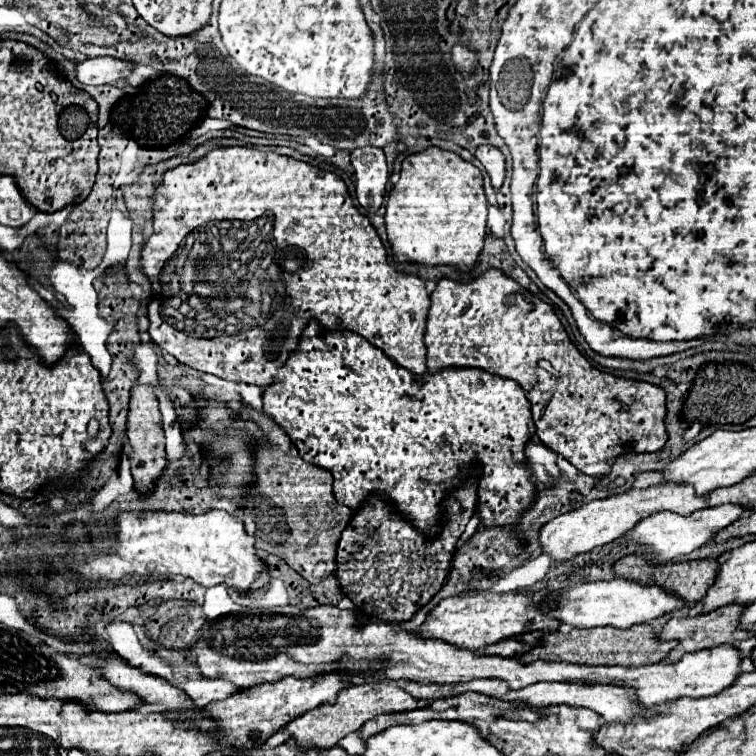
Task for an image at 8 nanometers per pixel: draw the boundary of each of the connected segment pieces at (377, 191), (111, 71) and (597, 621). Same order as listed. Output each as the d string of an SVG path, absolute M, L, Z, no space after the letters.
M364 146L352 152L356 174L356 198L368 212L378 212L388 182L388 164L382 148Z
M86 58L84 62L76 64L76 78L82 84L112 84L116 80L120 80L120 72L130 66L130 62L126 60L118 60L118 58Z
M614 578L608 582L580 582L570 586L568 590L560 592L558 608L550 610L546 604L542 604L544 612L554 614L564 624L576 626L576 628L596 628L596 626L614 626L620 630L626 630L634 624L646 624L650 620L656 620L668 612L680 610L688 606L682 598L674 596L672 592L660 588L660 586L648 586L638 584L626 578Z

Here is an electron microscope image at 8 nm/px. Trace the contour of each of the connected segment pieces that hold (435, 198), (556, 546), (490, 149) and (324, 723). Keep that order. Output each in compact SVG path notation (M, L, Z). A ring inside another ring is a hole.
M436 146L412 154L402 162L400 180L386 204L386 230L396 262L426 266L454 266L470 272L486 238L488 202L482 190L482 172L454 152Z
M664 482L658 486L644 488L644 490L632 488L628 492L610 496L606 500L592 500L574 512L554 518L550 524L542 526L540 544L542 544L544 554L550 554L554 560L568 560L576 554L590 552L596 546L604 546L604 544L610 544L614 540L622 538L628 530L634 528L636 522L640 522L642 518L652 516L656 512L670 510L670 512L684 516L684 514L692 514L702 508L708 508L708 502L704 496L696 494L694 486L686 486L686 484L678 484L678 482Z
M478 146L474 156L482 162L486 172L490 174L492 186L498 190L504 182L504 156L502 156L502 152L494 146Z
M364 682L358 686L350 686L346 690L342 690L336 698L334 704L322 704L302 716L298 716L296 720L292 720L286 730L292 736L292 742L296 742L298 746L302 746L304 750L308 748L332 748L338 744L340 738L344 738L350 732L356 732L362 728L364 722L380 716L380 714L394 714L394 712L408 712L408 710L416 710L416 708L426 708L430 706L432 700L420 700L410 696L406 690L392 686L392 684L378 684L378 682Z

